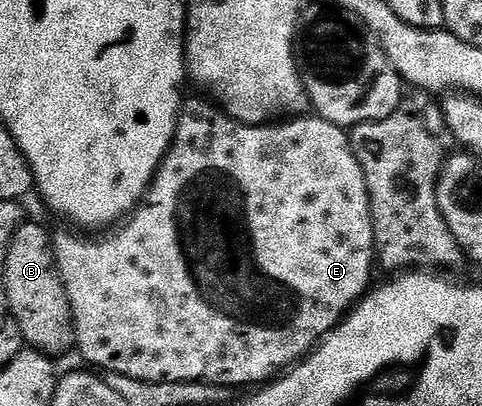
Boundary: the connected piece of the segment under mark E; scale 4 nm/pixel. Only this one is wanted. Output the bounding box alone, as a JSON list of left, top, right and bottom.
[52,99,376,389]

